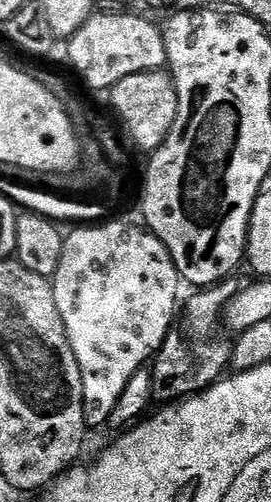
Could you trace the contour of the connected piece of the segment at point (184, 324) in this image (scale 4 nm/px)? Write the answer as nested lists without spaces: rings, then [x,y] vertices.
[[[224,281],[216,283],[214,287],[204,287],[191,293],[195,295],[188,297],[187,304],[185,299],[161,349],[155,352],[149,367],[156,404],[159,402],[159,405],[170,405],[182,401],[224,378],[231,362],[231,343],[223,340],[221,320],[227,303],[236,292],[236,285],[231,284],[231,281]]]

